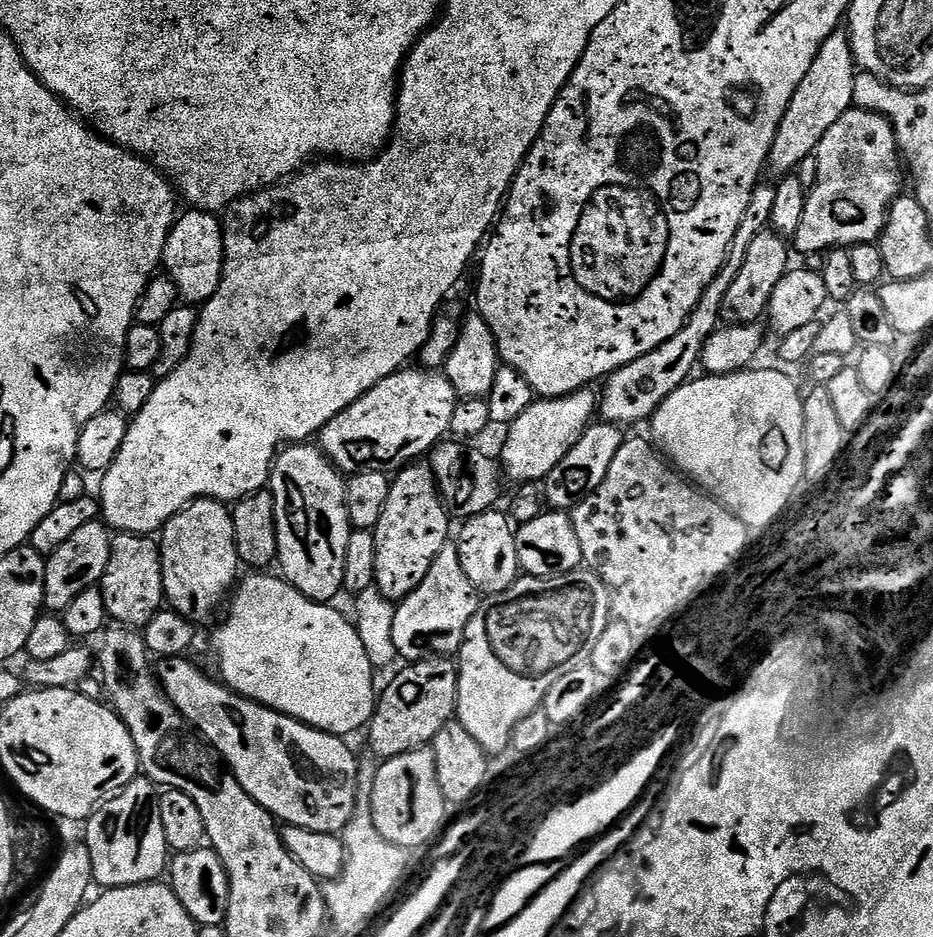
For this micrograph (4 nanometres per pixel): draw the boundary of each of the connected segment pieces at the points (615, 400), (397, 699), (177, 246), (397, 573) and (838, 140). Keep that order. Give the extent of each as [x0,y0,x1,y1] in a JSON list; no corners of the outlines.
[[598,182,775,426],[366,656,458,761],[162,210,224,306],[371,462,450,602],[794,107,902,254]]

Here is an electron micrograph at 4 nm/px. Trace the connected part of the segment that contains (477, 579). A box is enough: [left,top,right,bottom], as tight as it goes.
[454,510,522,596]

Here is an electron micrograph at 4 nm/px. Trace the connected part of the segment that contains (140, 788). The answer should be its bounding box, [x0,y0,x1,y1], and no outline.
[82,778,170,889]

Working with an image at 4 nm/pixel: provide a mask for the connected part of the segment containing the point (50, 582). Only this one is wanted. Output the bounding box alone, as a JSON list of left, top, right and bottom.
[44,519,112,614]

